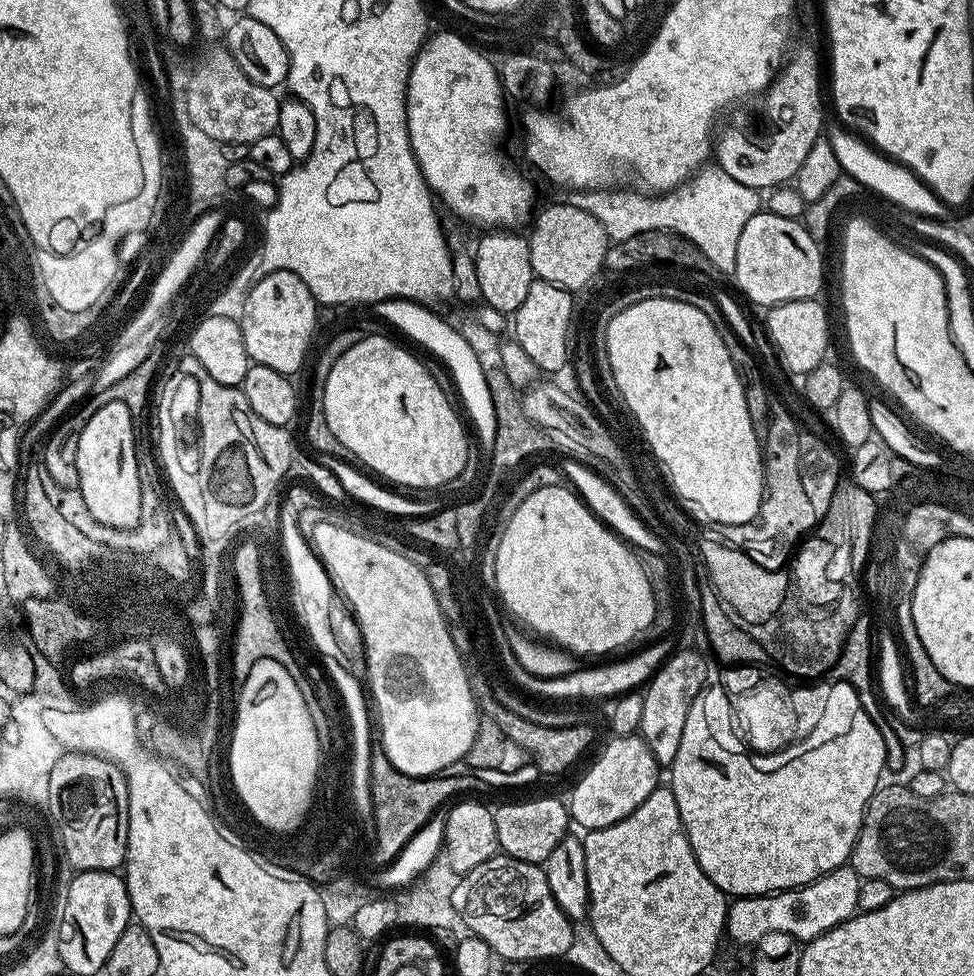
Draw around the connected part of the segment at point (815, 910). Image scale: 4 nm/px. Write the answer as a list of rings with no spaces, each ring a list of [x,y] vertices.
[[[845,866],[830,870],[814,882],[790,888],[787,892],[733,899],[728,909],[727,939],[755,946],[766,934],[785,932],[801,942],[813,940],[857,915],[860,881],[860,875],[851,866]]]

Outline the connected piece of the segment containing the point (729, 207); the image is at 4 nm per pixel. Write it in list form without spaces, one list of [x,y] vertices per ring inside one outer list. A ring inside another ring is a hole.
[[[707,164],[699,169],[692,177],[689,177],[679,187],[661,196],[647,194],[638,190],[626,190],[627,188],[607,189],[567,189],[557,193],[557,201],[562,204],[576,206],[585,210],[596,218],[607,234],[609,241],[620,243],[628,241],[638,234],[648,232],[673,232],[685,240],[690,241],[707,258],[709,264],[719,273],[728,276],[735,275],[737,264],[738,238],[741,237],[742,229],[746,222],[761,209],[761,196],[757,189],[743,186],[726,174],[717,164]]]

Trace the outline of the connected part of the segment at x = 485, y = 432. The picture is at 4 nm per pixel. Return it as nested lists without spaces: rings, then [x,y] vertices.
[[[382,300],[374,306],[374,312],[412,341],[434,354],[450,370],[458,394],[466,408],[465,415],[470,416],[478,434],[478,442],[484,453],[491,453],[496,433],[497,418],[494,417],[494,404],[491,401],[490,388],[486,385],[485,365],[481,362],[475,348],[469,340],[460,334],[450,323],[436,313],[426,309],[423,303],[412,300]]]

